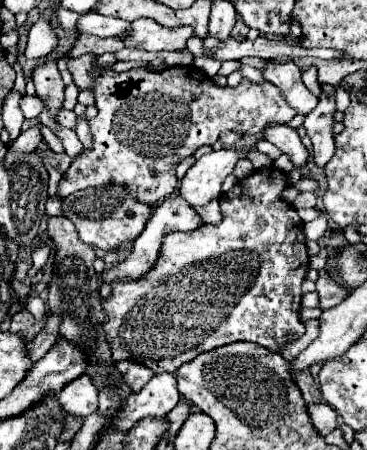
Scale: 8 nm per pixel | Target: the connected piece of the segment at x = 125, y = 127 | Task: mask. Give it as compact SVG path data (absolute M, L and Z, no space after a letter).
M85 54L69 60L69 72L79 91L95 90L95 106L99 108L99 114L93 120L89 120L93 146L81 152L79 156L75 156L69 170L59 180L57 194L61 198L67 198L69 194L89 186L113 184L125 188L127 194L131 194L131 198L137 198L139 202L147 202L147 206L155 208L161 200L167 200L177 188L177 178L175 178L177 164L183 158L191 156L203 144L213 146L219 140L221 132L233 130L237 134L257 134L269 124L287 124L297 114L297 110L285 102L279 88L275 88L271 82L251 84L249 80L241 80L241 84L235 88L215 86L213 80L195 66L173 66L163 72L149 72L147 68L131 68L119 74L113 70L105 70L101 78L93 80L89 76L93 60L95 60L93 54Z

